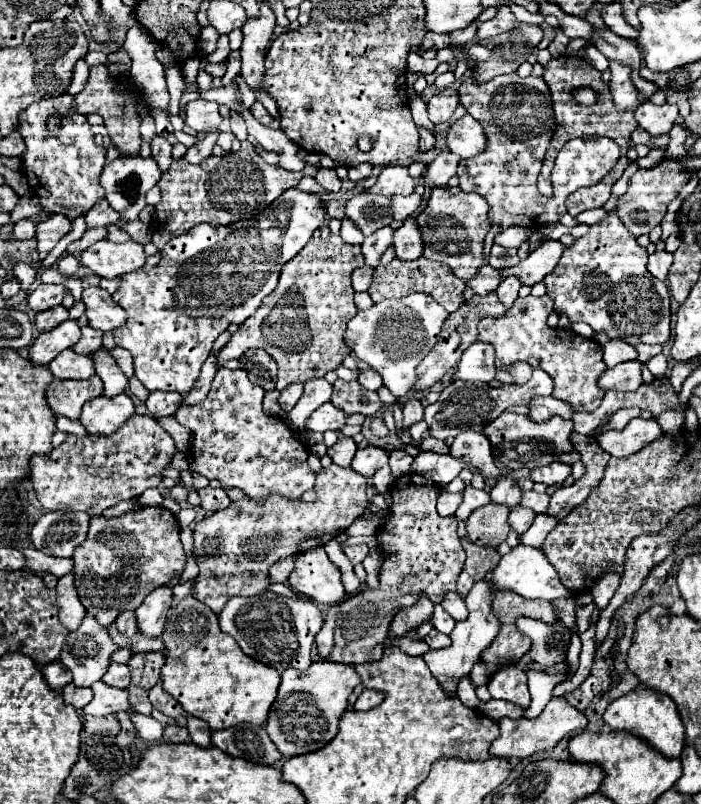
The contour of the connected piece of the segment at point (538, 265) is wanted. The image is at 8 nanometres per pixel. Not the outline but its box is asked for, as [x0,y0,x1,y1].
[500,241,565,285]

